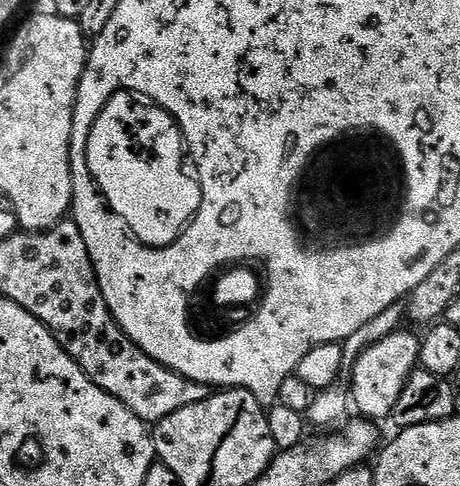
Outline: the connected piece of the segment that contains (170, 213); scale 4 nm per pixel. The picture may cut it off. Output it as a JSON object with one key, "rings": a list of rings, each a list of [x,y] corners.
{"rings":[[[121,91],[115,93],[106,103],[106,107],[101,111],[97,117],[94,127],[90,131],[90,143],[88,144],[88,166],[92,172],[92,177],[96,180],[96,188],[103,195],[103,197],[111,205],[114,212],[122,215],[122,219],[126,219],[126,223],[130,227],[130,231],[134,235],[134,239],[138,239],[138,243],[143,246],[150,246],[152,248],[160,248],[168,246],[170,243],[182,238],[186,233],[186,225],[196,227],[196,223],[200,216],[196,211],[202,211],[202,206],[198,204],[200,199],[200,181],[196,175],[188,175],[186,167],[194,165],[194,155],[190,151],[192,146],[192,137],[186,137],[182,131],[180,124],[155,103],[149,103],[149,99],[143,91]]]}

